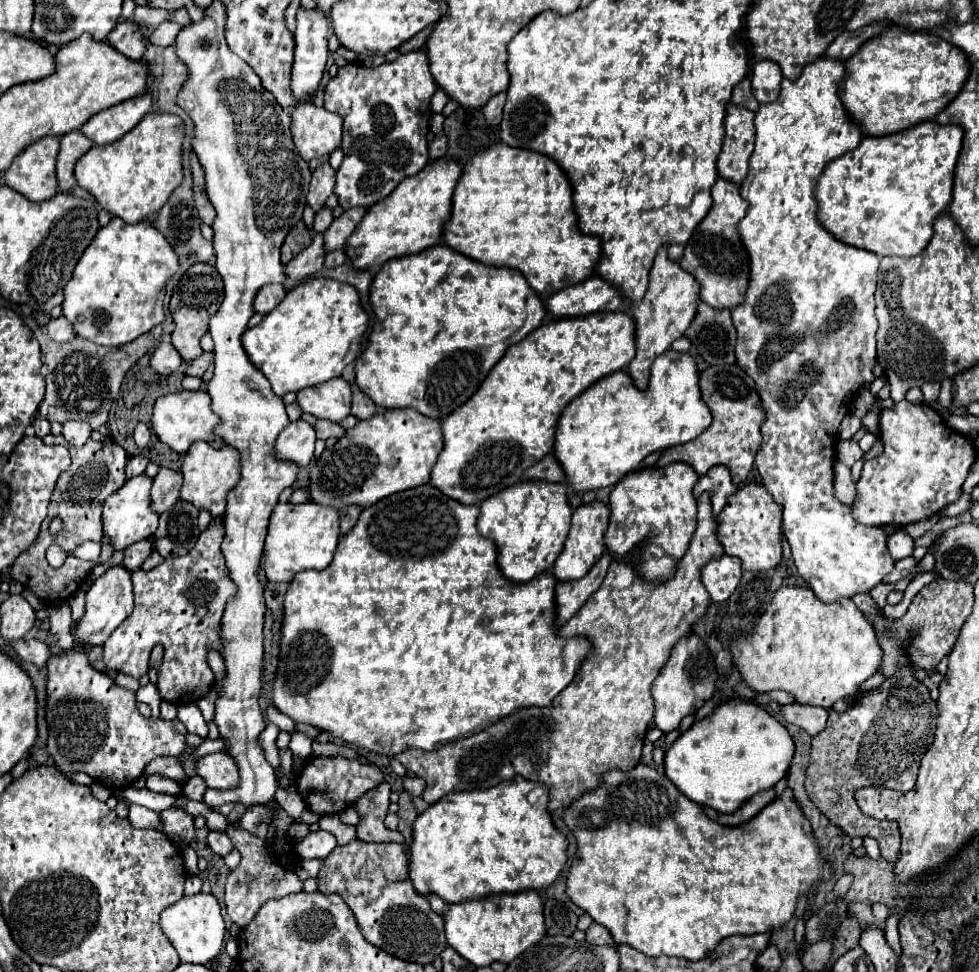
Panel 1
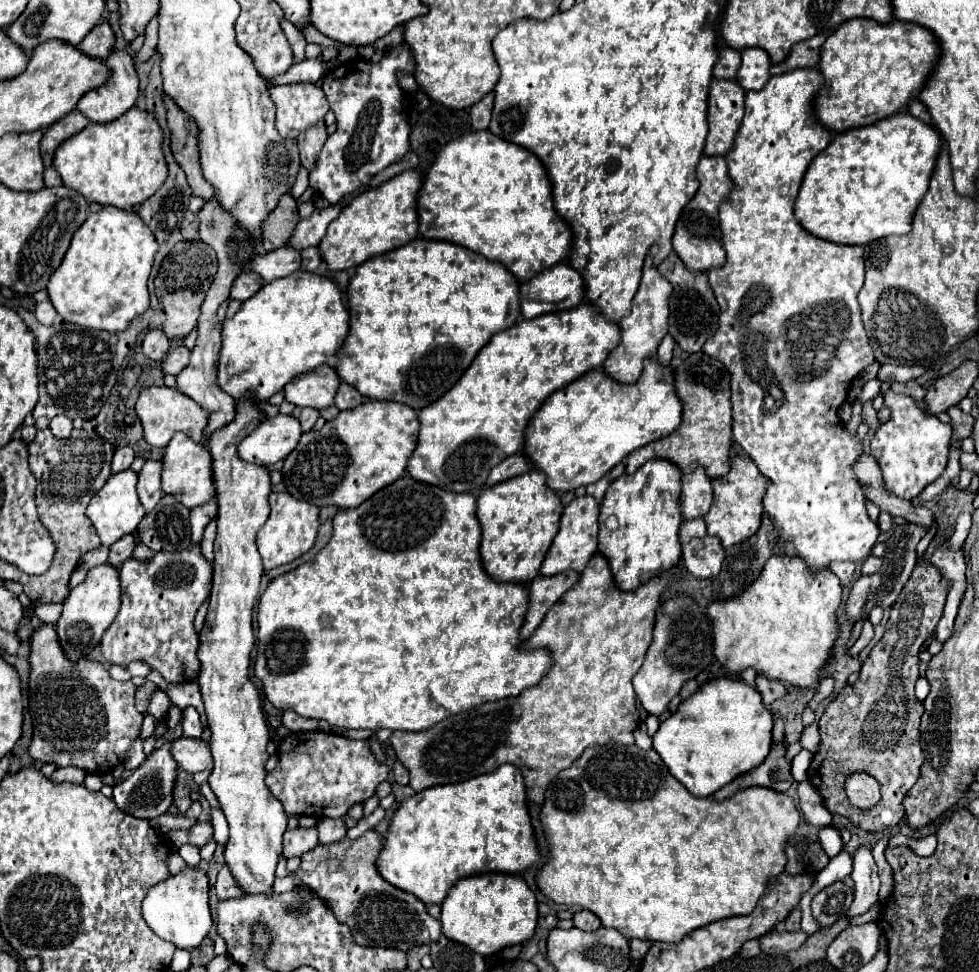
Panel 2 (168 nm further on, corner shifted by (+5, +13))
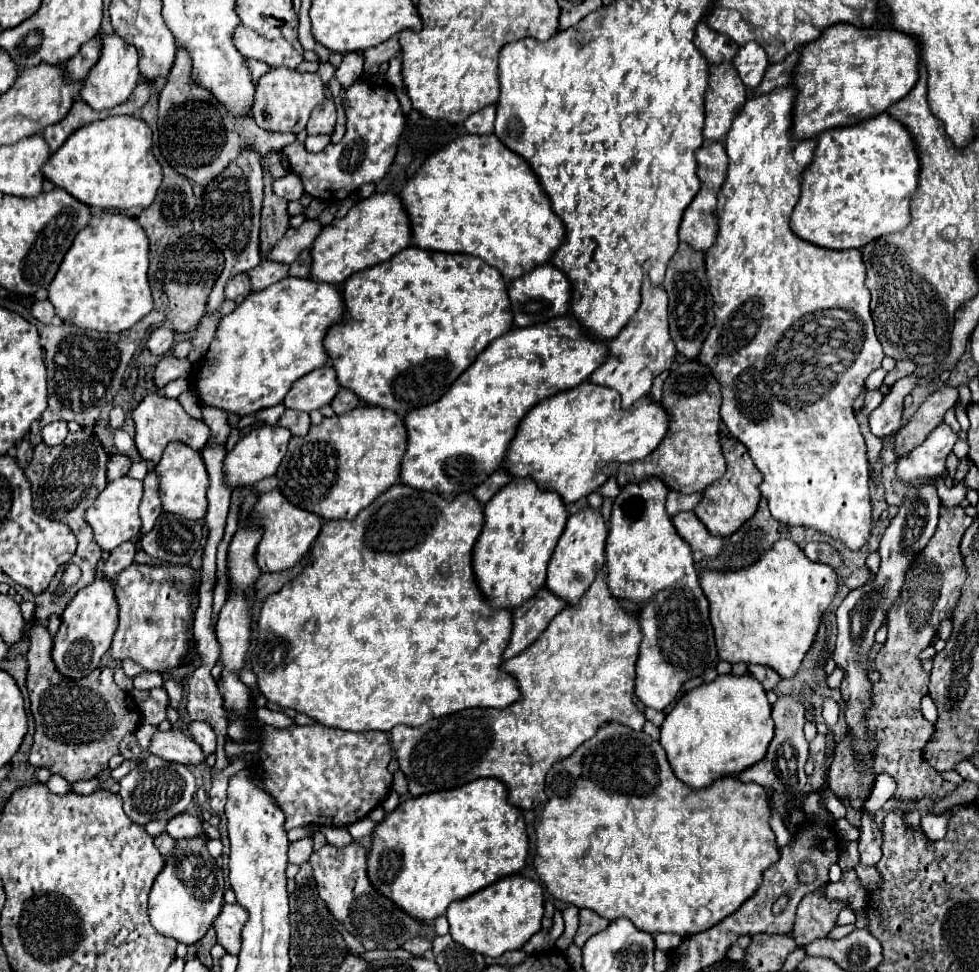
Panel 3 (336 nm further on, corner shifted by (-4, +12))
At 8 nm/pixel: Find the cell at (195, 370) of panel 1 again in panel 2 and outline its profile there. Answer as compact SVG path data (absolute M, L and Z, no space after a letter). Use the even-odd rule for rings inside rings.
M180 346L180 348L174 348L172 352L168 352L168 356L164 358L160 368L162 368L164 374L174 374L176 376L188 364L188 360L190 360L190 350Z

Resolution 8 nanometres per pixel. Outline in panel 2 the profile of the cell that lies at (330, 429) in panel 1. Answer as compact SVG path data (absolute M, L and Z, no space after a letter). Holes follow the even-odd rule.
M294 408L292 416L300 422L302 432L308 432L314 426L314 422L318 420L318 410L314 410L314 408Z

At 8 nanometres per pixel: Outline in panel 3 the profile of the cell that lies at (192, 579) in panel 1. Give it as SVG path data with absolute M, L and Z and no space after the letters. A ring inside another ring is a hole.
M133 563L115 579L115 593L119 601L119 627L113 637L111 655L117 661L131 659L149 671L163 671L181 667L185 655L191 649L189 631L193 629L195 609L193 609L193 585L195 585L197 571L189 565L141 565Z

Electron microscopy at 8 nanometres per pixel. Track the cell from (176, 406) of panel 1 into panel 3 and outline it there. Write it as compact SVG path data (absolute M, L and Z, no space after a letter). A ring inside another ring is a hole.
M149 393L139 403L139 407L133 411L133 421L135 421L135 445L141 457L155 463L161 459L165 447L171 441L183 441L183 443L189 443L193 449L201 449L209 439L209 427L203 421L187 415L177 399L169 399L159 393Z

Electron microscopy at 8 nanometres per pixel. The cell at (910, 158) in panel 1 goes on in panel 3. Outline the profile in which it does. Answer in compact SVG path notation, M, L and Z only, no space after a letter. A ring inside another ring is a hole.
M889 113L851 127L825 131L817 137L815 157L803 175L803 191L791 213L791 229L801 239L827 249L861 249L877 237L903 231L911 221L909 205L919 185L919 171L921 159L911 131Z

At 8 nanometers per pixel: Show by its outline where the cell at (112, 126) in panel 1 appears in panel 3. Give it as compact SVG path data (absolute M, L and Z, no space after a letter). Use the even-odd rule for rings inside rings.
M101 35L103 37L103 49L97 65L91 69L91 73L85 79L85 87L81 89L81 99L89 103L95 111L107 111L117 105L123 105L131 93L137 87L139 81L139 67L137 67L137 49L117 35Z

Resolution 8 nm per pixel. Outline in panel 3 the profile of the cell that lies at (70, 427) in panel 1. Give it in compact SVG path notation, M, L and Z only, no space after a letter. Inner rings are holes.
M53 421L53 423L45 425L43 431L41 431L43 441L47 445L59 445L59 443L63 443L65 437L67 437L67 433L69 433L69 429L67 429L65 421Z

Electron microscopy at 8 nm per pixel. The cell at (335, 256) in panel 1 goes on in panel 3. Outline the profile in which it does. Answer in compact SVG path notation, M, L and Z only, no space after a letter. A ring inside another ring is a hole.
M305 249L297 261L291 263L289 275L291 277L309 277L309 269L311 269L311 251Z

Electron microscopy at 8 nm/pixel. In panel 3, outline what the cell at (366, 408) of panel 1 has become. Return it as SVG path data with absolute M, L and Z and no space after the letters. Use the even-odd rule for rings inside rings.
M339 389L339 393L337 393L337 397L333 399L333 403L331 403L331 407L335 409L335 413L337 415L343 415L343 413L347 413L347 411L351 411L351 409L355 409L359 405L359 397L351 391L351 389Z

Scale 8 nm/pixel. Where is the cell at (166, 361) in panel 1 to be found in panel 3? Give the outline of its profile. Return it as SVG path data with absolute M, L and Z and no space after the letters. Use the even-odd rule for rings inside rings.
M157 327L147 341L147 347L153 355L167 355L173 349L173 331L169 327Z

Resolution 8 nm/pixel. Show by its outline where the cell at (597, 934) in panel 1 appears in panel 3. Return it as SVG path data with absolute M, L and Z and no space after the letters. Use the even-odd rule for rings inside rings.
M581 909L581 911L579 911L579 929L577 929L575 937L573 937L575 945L581 947L581 945L591 937L591 935L605 931L607 925L609 925L609 921L603 919L603 917L599 917L595 911Z

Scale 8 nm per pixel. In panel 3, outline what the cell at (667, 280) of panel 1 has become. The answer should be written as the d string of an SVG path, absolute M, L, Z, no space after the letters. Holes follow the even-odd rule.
M645 275L641 295L643 295L641 307L625 325L625 329L609 345L609 351L611 351L609 361L605 361L605 365L601 365L601 369L597 369L593 377L589 377L589 381L597 385L617 389L621 393L621 405L625 405L625 409L631 407L639 397L649 393L653 379L661 375L665 369L669 369L677 355L675 343L669 335L669 313L667 313L669 295L665 287L653 285L649 281L649 275Z

